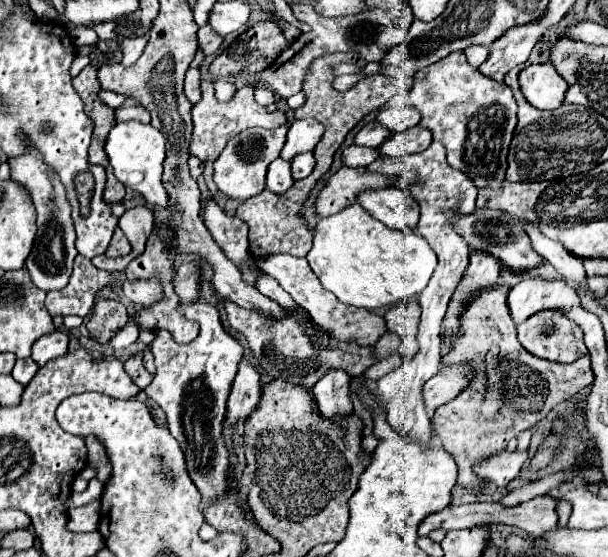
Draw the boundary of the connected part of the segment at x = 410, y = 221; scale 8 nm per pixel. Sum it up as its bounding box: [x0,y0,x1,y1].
[356,187,420,231]

